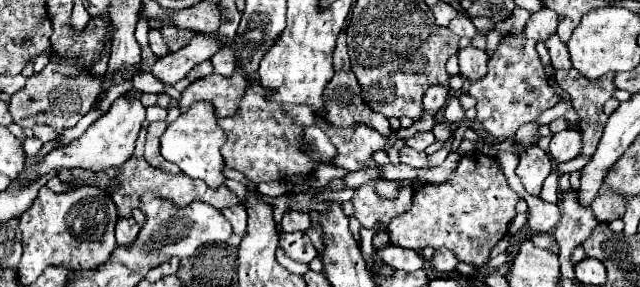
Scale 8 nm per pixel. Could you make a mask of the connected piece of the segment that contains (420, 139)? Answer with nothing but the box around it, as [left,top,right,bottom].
[405,131,435,151]

